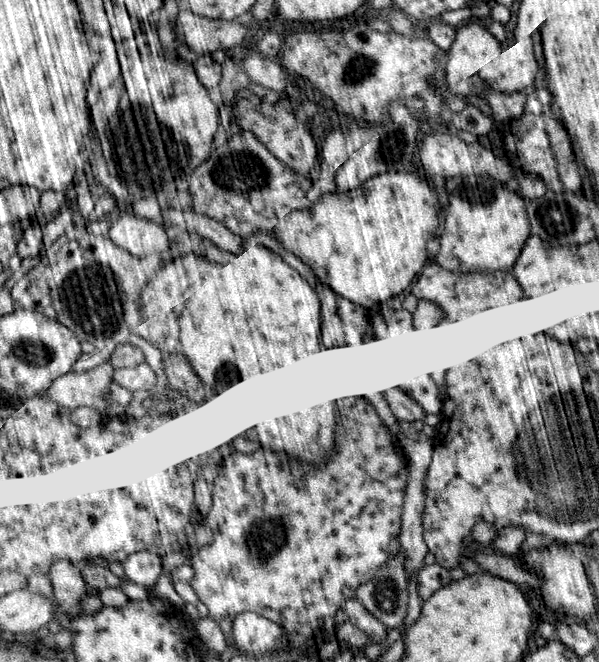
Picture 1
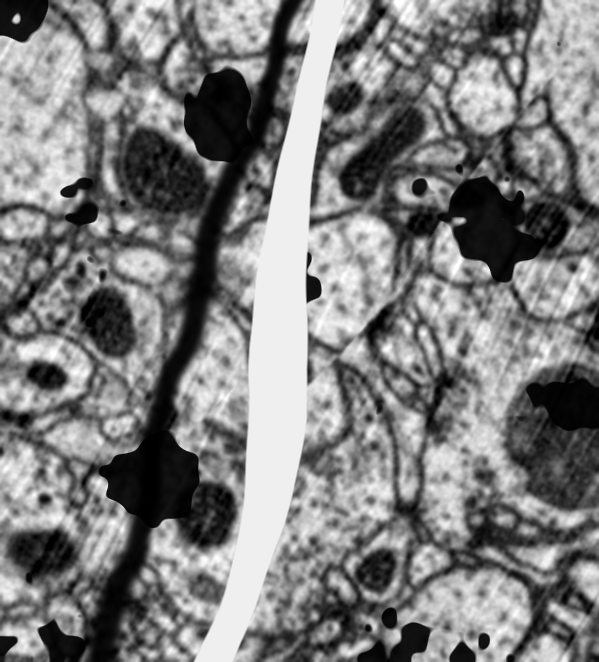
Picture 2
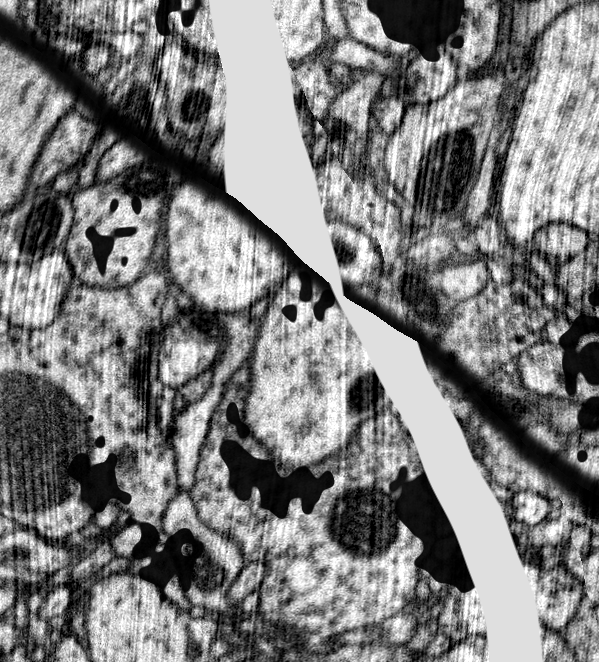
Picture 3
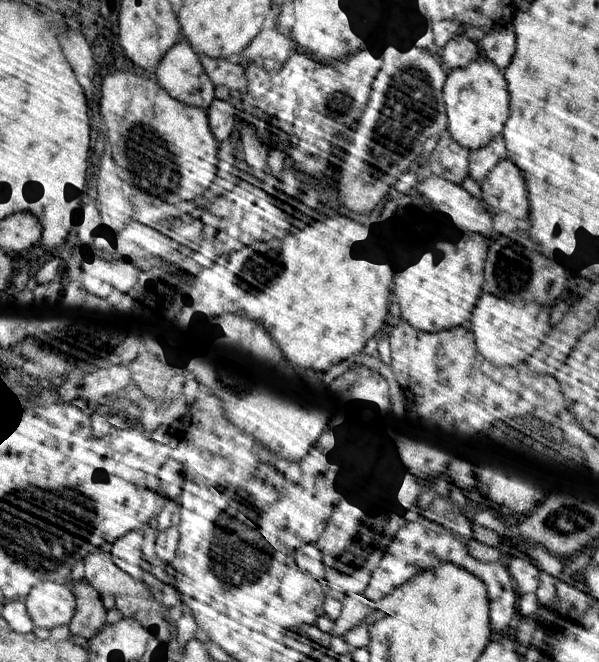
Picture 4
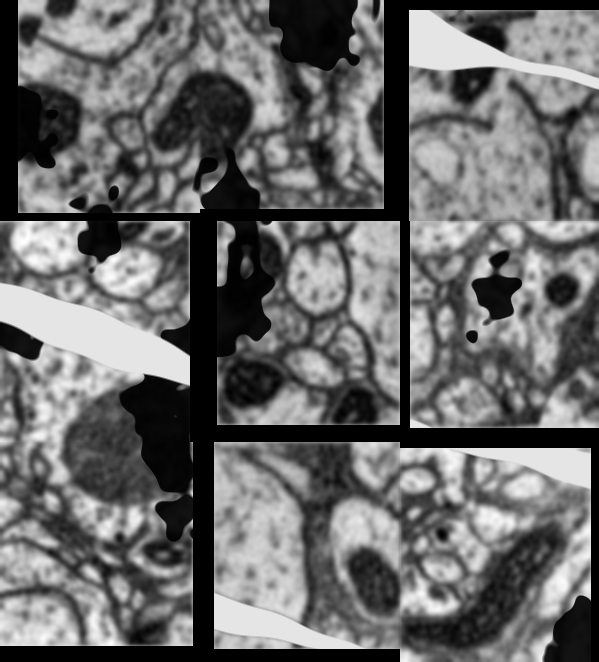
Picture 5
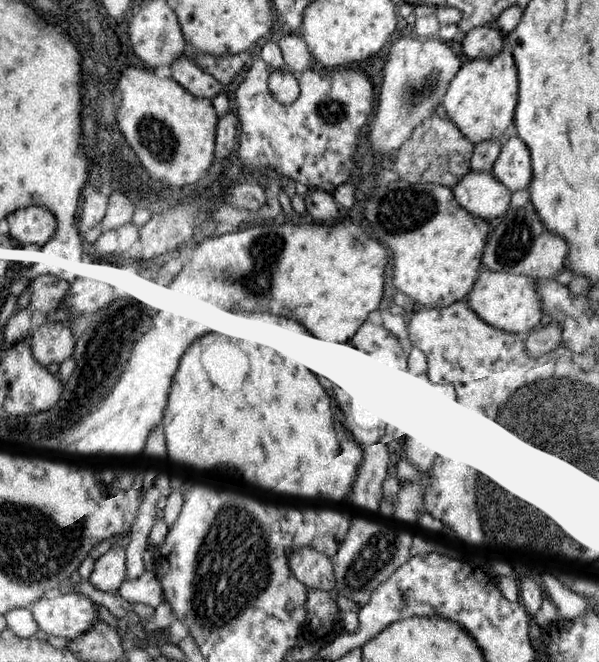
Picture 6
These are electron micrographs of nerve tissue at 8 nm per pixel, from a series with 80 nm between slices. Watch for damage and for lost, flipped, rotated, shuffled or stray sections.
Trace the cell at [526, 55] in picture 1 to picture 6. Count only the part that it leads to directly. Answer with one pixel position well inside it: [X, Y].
[483, 94]

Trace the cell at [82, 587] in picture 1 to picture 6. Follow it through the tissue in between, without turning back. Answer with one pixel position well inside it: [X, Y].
[103, 645]

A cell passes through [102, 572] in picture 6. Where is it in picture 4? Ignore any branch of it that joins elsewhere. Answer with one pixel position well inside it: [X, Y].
[127, 553]

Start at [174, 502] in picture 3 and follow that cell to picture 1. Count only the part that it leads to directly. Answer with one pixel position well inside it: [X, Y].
[385, 594]

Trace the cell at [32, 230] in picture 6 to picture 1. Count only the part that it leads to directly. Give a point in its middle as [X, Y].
[17, 203]

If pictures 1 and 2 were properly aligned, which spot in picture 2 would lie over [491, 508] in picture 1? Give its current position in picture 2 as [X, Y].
[494, 487]

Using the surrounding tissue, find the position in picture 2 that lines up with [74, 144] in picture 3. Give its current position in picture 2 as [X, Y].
[529, 158]

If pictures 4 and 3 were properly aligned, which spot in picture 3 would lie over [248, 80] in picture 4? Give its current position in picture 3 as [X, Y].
[363, 83]

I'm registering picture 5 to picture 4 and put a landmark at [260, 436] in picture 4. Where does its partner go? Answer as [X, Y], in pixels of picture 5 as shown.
[75, 45]

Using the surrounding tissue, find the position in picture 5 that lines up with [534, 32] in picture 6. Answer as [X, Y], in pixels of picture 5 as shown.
[361, 237]

